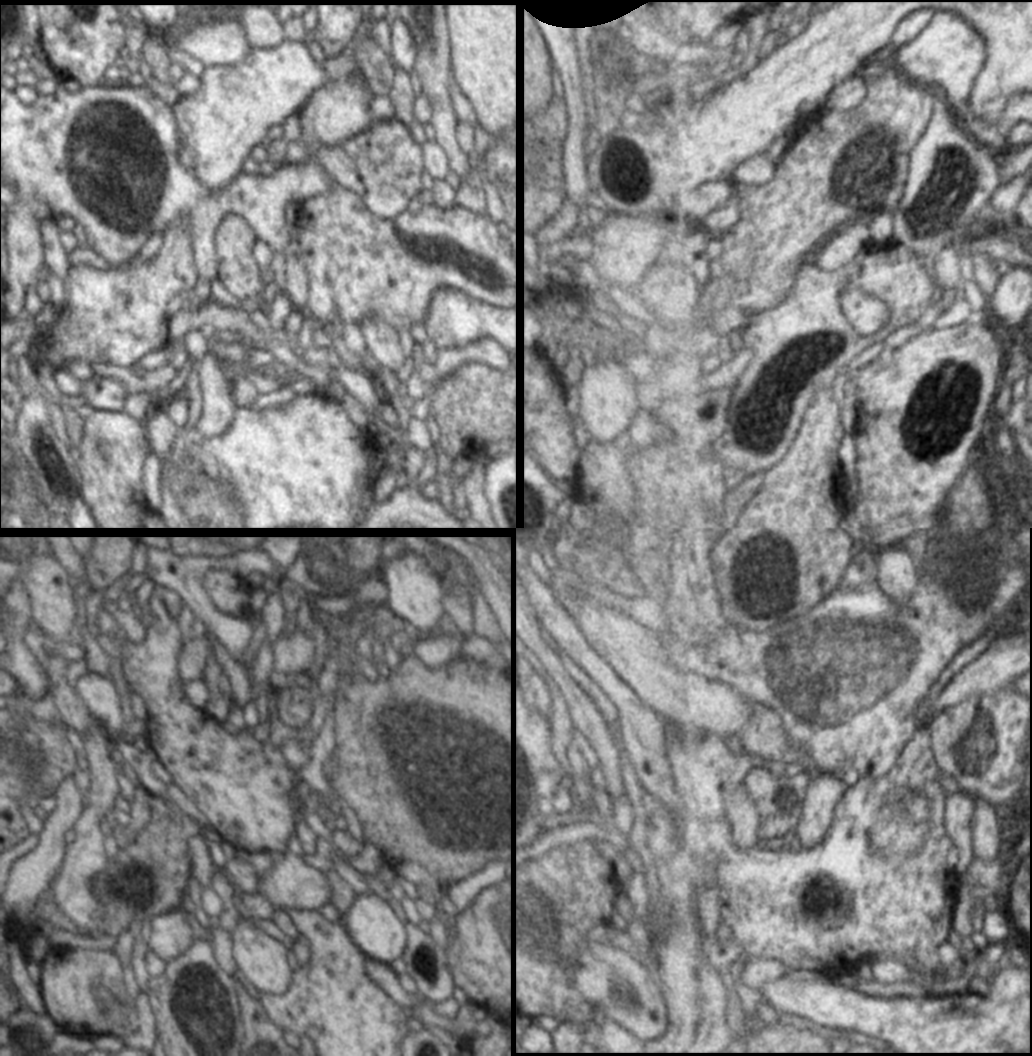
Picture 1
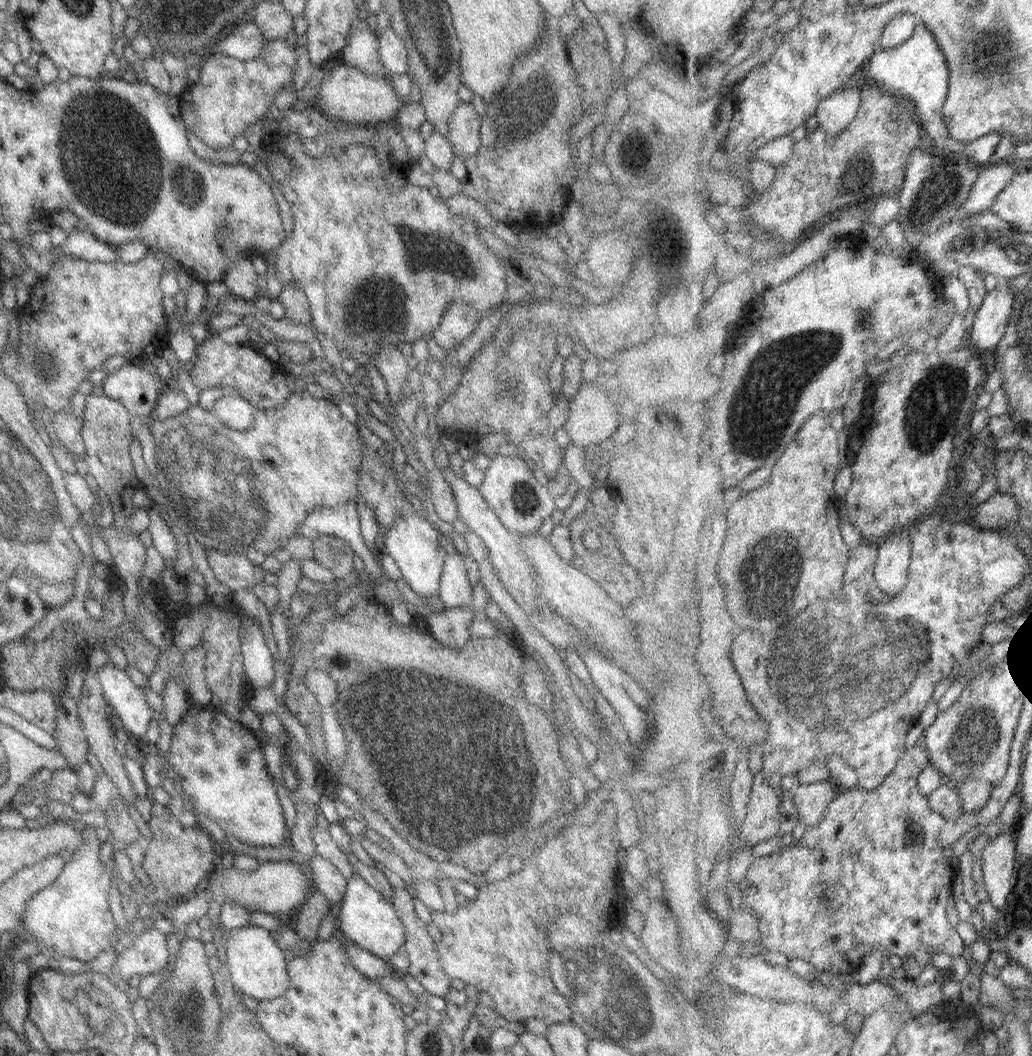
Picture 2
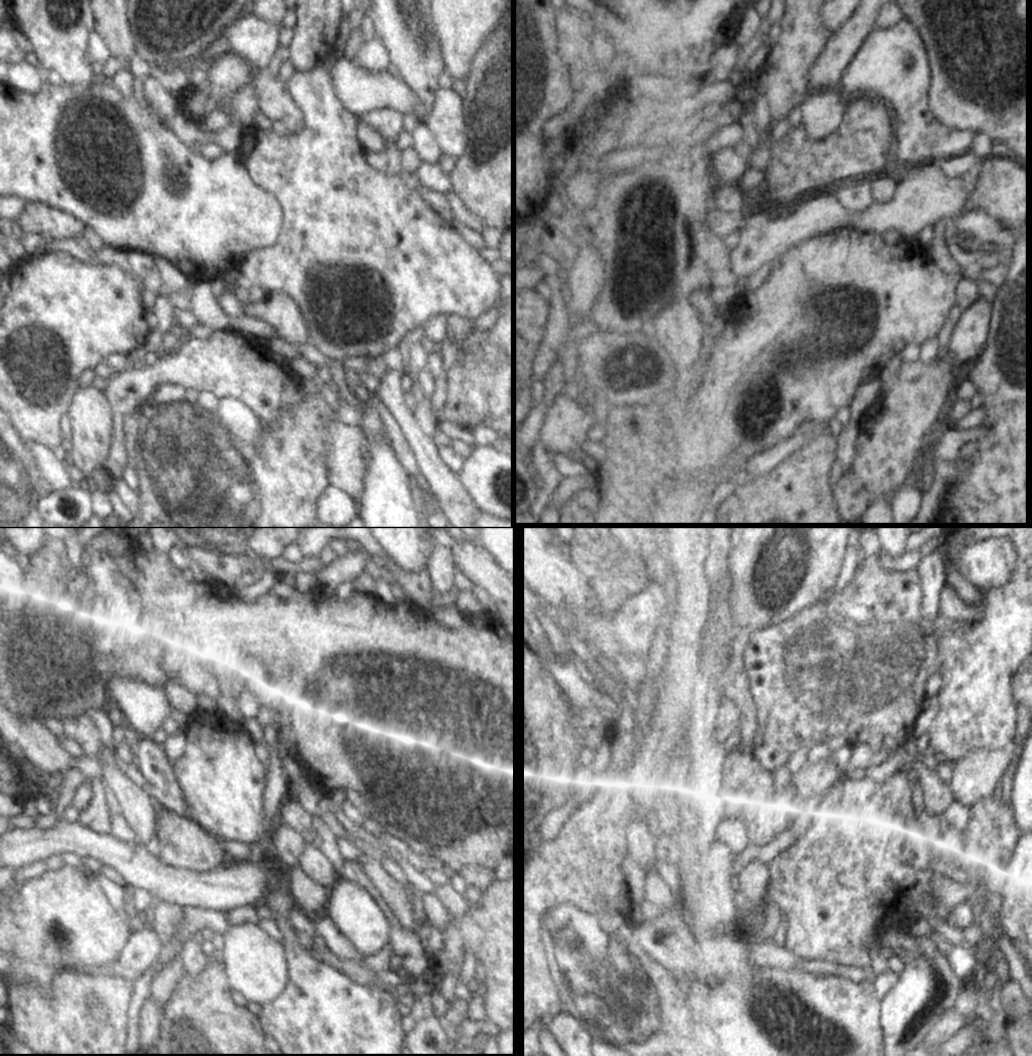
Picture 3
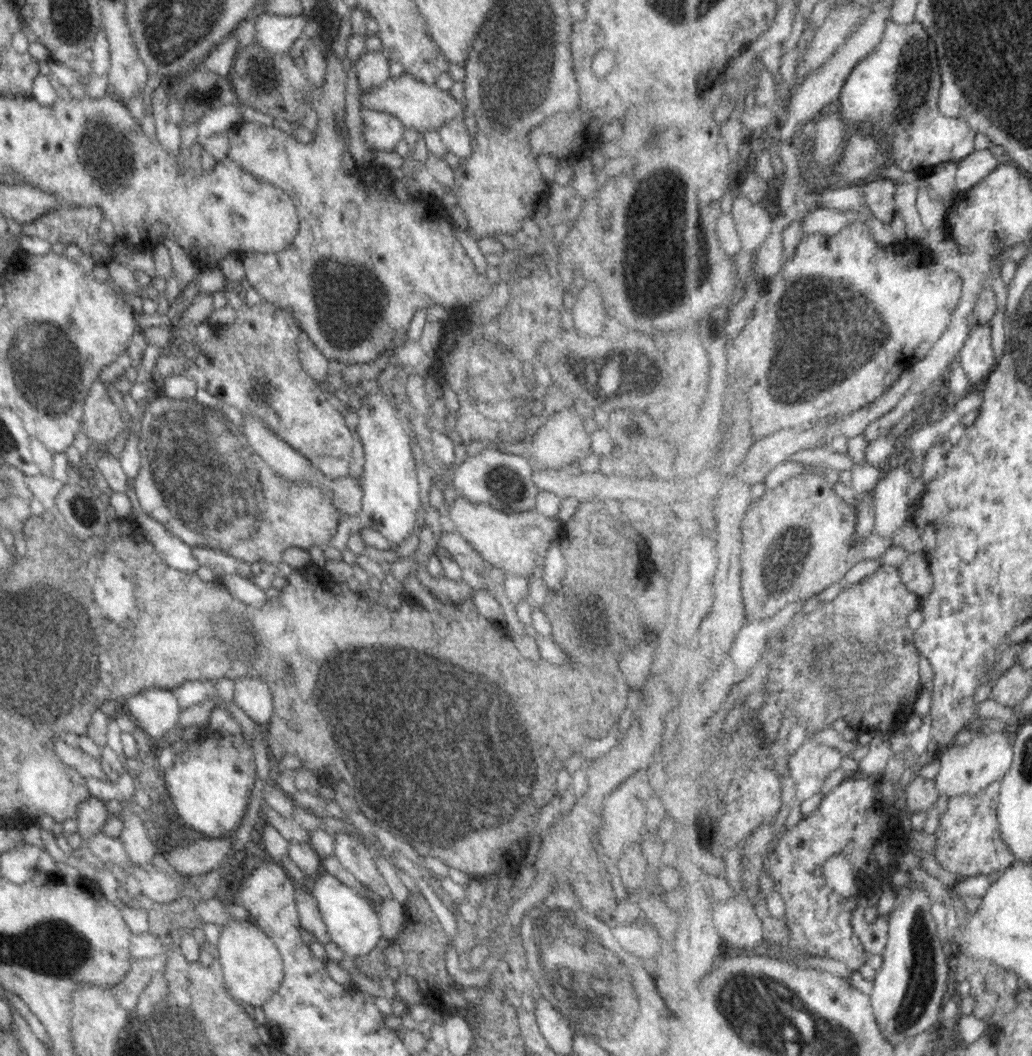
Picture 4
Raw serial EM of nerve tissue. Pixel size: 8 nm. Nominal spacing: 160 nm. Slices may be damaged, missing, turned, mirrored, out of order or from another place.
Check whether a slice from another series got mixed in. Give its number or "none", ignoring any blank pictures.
none

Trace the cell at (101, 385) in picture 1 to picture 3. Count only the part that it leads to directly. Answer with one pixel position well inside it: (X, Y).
(229, 365)

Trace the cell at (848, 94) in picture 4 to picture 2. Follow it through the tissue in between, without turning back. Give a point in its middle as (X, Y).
(918, 70)

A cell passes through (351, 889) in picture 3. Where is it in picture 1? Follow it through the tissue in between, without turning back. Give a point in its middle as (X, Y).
(374, 929)

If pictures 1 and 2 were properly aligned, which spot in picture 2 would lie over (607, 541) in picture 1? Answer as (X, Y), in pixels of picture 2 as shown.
(614, 544)

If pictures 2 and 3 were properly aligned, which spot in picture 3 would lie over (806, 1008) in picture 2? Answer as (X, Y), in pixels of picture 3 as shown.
(817, 1009)

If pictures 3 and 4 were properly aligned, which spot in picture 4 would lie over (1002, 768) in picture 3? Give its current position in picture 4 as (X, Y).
(999, 769)

